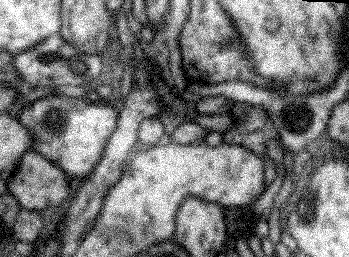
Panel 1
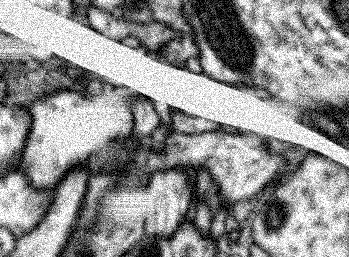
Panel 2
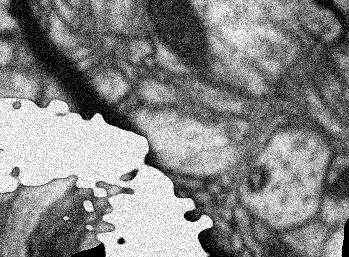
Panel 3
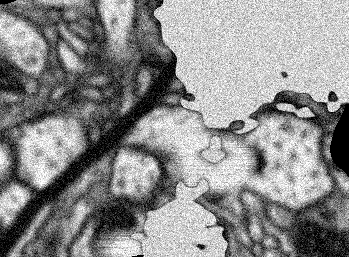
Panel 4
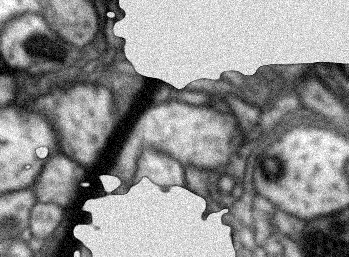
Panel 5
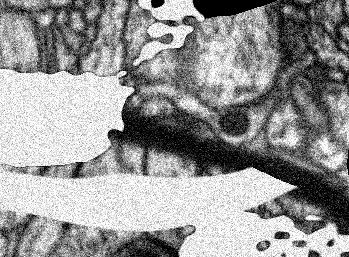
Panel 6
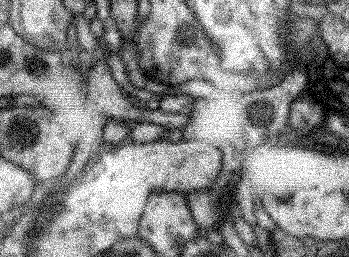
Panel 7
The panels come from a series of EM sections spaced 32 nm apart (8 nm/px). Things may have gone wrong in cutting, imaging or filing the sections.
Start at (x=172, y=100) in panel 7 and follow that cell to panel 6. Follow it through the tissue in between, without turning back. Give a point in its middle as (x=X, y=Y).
(x=154, y=108)

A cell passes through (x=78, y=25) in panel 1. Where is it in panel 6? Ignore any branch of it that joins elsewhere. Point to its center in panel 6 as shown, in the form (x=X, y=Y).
(x=11, y=44)

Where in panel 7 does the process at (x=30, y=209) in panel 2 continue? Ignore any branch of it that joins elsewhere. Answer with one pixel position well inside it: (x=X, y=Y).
(x=0, y=187)

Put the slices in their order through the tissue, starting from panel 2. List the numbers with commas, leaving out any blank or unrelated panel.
2, 3, 4, 5, 6, 1, 7

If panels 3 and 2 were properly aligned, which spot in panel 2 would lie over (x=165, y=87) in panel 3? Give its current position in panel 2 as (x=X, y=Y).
(x=194, y=121)

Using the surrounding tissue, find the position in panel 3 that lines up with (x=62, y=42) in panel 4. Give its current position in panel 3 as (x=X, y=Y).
(x=54, y=10)

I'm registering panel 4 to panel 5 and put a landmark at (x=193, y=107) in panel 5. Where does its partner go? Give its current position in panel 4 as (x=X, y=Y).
(x=172, y=108)

